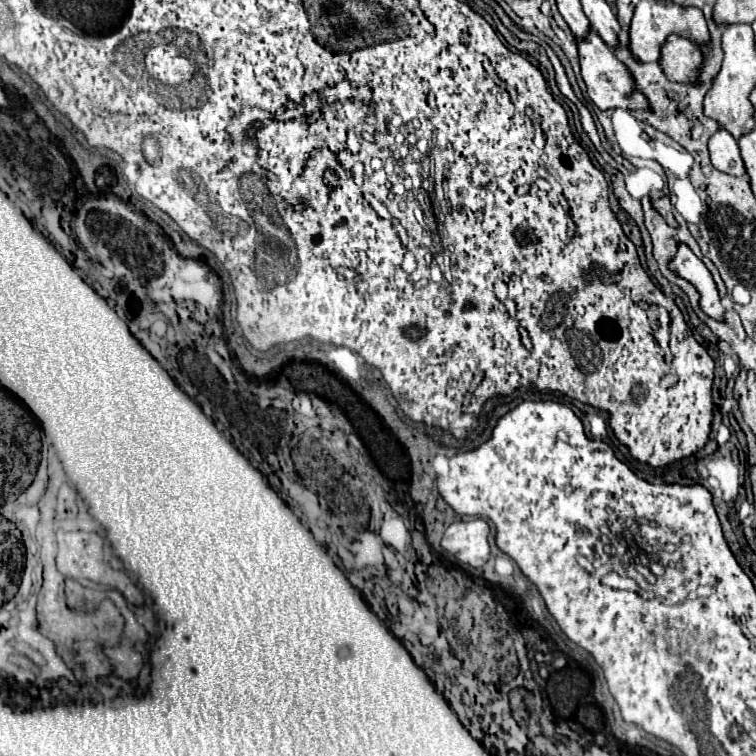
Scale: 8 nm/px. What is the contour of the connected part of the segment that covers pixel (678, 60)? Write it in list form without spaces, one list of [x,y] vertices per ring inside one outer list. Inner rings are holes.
[[[667,39],[667,47],[663,47],[663,55],[659,65],[663,67],[669,81],[675,83],[697,83],[701,75],[703,55],[699,47],[687,43],[687,39]]]

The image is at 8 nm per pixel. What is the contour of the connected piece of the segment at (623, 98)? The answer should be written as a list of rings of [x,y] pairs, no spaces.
[[[591,31],[591,35],[587,37],[587,43],[577,43],[577,45],[579,45],[579,57],[581,57],[581,75],[585,79],[589,97],[601,111],[651,109],[647,97],[637,89],[631,71],[615,57],[615,53],[603,43],[603,39],[595,31]]]

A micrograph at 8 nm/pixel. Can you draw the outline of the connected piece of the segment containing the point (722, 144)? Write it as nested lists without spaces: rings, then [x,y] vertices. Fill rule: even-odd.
[[[719,129],[709,139],[709,153],[711,153],[711,163],[715,169],[735,177],[743,177],[747,173],[743,159],[739,155],[737,139],[727,129]]]

